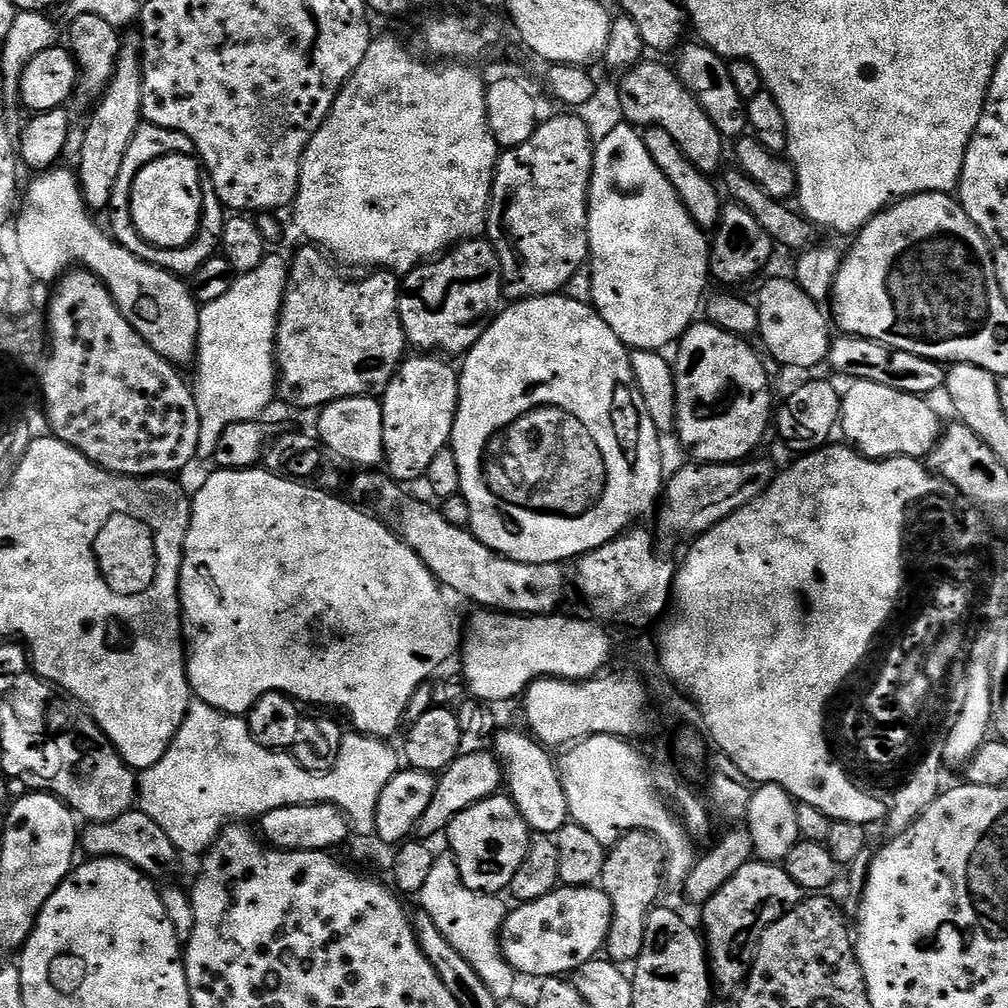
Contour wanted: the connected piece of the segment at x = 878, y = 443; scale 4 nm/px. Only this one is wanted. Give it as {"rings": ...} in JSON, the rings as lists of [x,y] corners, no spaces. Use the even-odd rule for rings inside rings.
{"rings":[[[853,380],[847,385],[840,402],[839,431],[844,431],[843,439],[869,460],[890,460],[894,456],[927,457],[935,448],[942,435],[940,416],[928,405],[929,401],[922,396],[906,394],[898,390],[890,390],[890,386],[882,386],[878,382]]]}

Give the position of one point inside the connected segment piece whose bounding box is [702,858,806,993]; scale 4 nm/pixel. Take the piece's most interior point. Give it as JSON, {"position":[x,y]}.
{"position":[761,893]}

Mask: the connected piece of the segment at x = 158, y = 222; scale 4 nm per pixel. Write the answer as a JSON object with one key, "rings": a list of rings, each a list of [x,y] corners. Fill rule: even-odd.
{"rings":[[[187,152],[186,154],[178,156],[178,158],[172,158],[172,156],[152,156],[148,162],[144,162],[144,164],[134,172],[132,182],[130,182],[130,188],[128,188],[126,212],[128,212],[128,218],[130,218],[130,226],[132,226],[132,230],[136,232],[136,236],[142,240],[142,244],[146,244],[148,248],[152,246],[152,242],[158,242],[158,246],[160,246],[160,244],[166,244],[166,246],[170,246],[170,252],[172,252],[172,250],[176,248],[176,244],[188,246],[188,244],[196,238],[196,232],[200,232],[200,230],[204,228],[204,216],[206,216],[206,186],[204,186],[204,182],[206,182],[206,180],[212,180],[212,178],[206,178],[206,175],[198,176],[198,170],[202,170],[203,168],[205,168],[205,166],[204,163],[200,161],[199,156]]]}

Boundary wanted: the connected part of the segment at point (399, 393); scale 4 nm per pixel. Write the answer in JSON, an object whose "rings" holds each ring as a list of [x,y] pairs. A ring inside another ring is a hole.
{"rings":[[[412,354],[401,364],[399,372],[393,380],[388,384],[388,388],[382,393],[382,430],[384,431],[384,460],[386,461],[386,471],[393,480],[397,482],[405,482],[404,480],[416,480],[427,477],[430,462],[438,455],[438,450],[449,447],[452,439],[452,427],[454,426],[454,418],[456,417],[456,404],[460,401],[460,378],[457,369],[451,368],[447,364],[447,359],[441,358],[436,354]]]}

